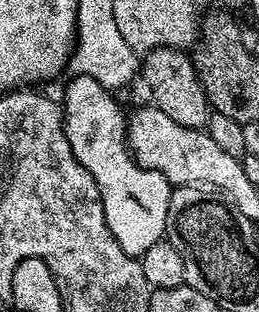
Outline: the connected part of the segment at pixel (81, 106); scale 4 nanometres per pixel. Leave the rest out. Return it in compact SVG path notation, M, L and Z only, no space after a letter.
M77 75L74 81L65 89L65 101L63 100L63 112L65 115L65 134L67 143L71 143L71 151L87 171L95 179L99 187L99 195L103 203L103 215L107 219L107 227L111 235L127 251L127 255L140 258L156 241L165 237L165 224L167 223L167 211L169 210L169 194L171 186L167 178L159 175L159 171L145 169L139 162L133 160L133 154L129 152L125 140L127 128L126 110L121 110L121 105L116 101L114 94L100 85L93 77Z

